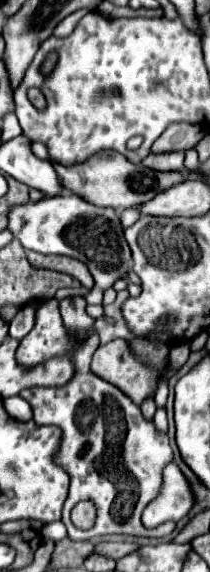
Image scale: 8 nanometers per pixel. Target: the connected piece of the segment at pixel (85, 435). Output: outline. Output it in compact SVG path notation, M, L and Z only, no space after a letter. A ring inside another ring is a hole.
M53 298L43 304L35 314L33 330L19 342L17 362L25 368L39 366L49 358L73 354L75 374L65 386L21 390L33 408L33 420L37 424L55 424L63 430L63 446L57 454L57 462L69 472L71 486L63 506L63 524L67 526L71 540L89 540L105 534L149 536L161 538L175 530L175 522L167 520L163 526L145 528L141 514L161 490L161 472L173 460L167 434L159 434L151 422L147 422L139 410L119 388L95 376L89 368L91 352L99 348L99 334L87 334L85 338L71 336L65 330L59 314L59 300ZM79 500L91 500L97 506L97 522L91 530L79 530L71 524L71 510Z

